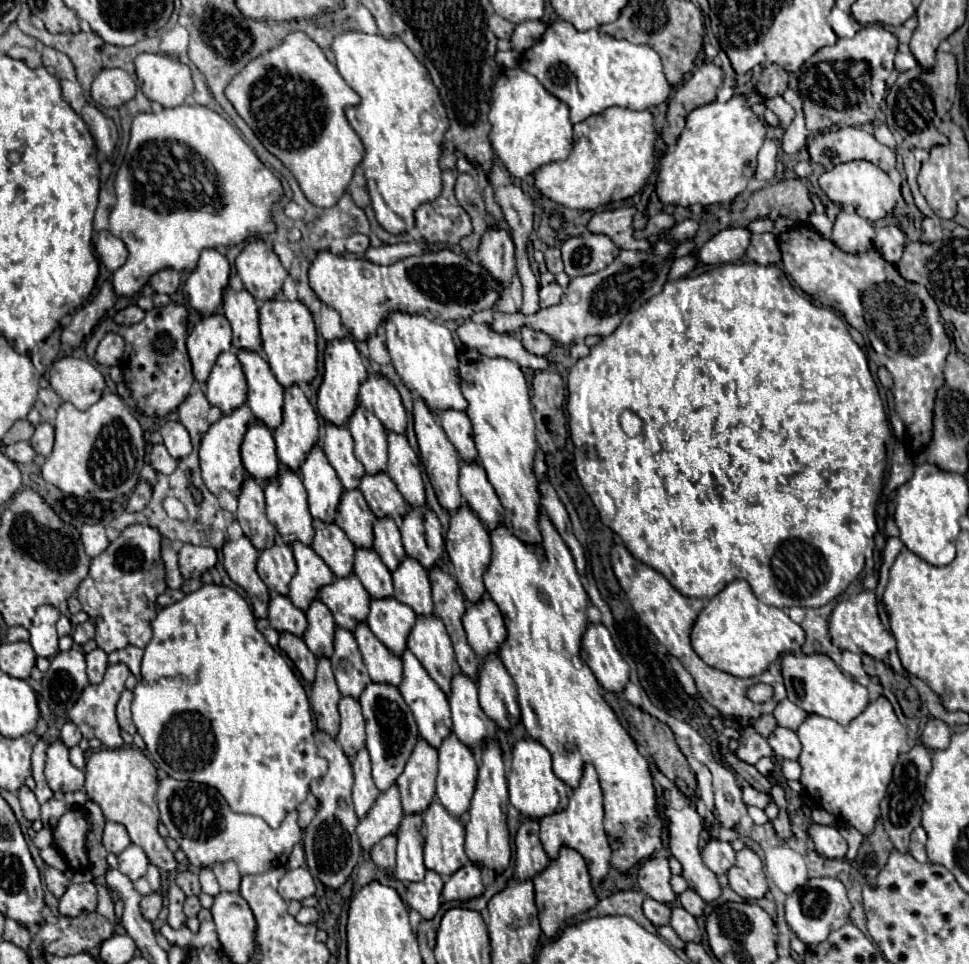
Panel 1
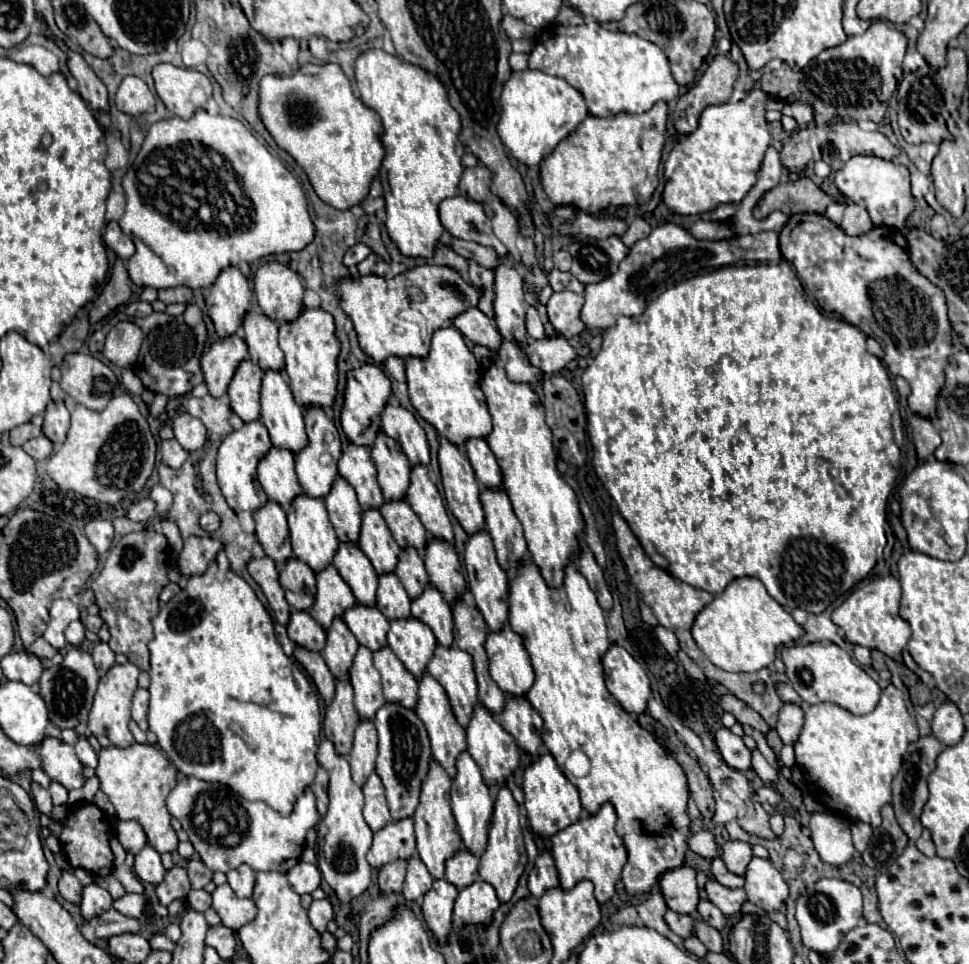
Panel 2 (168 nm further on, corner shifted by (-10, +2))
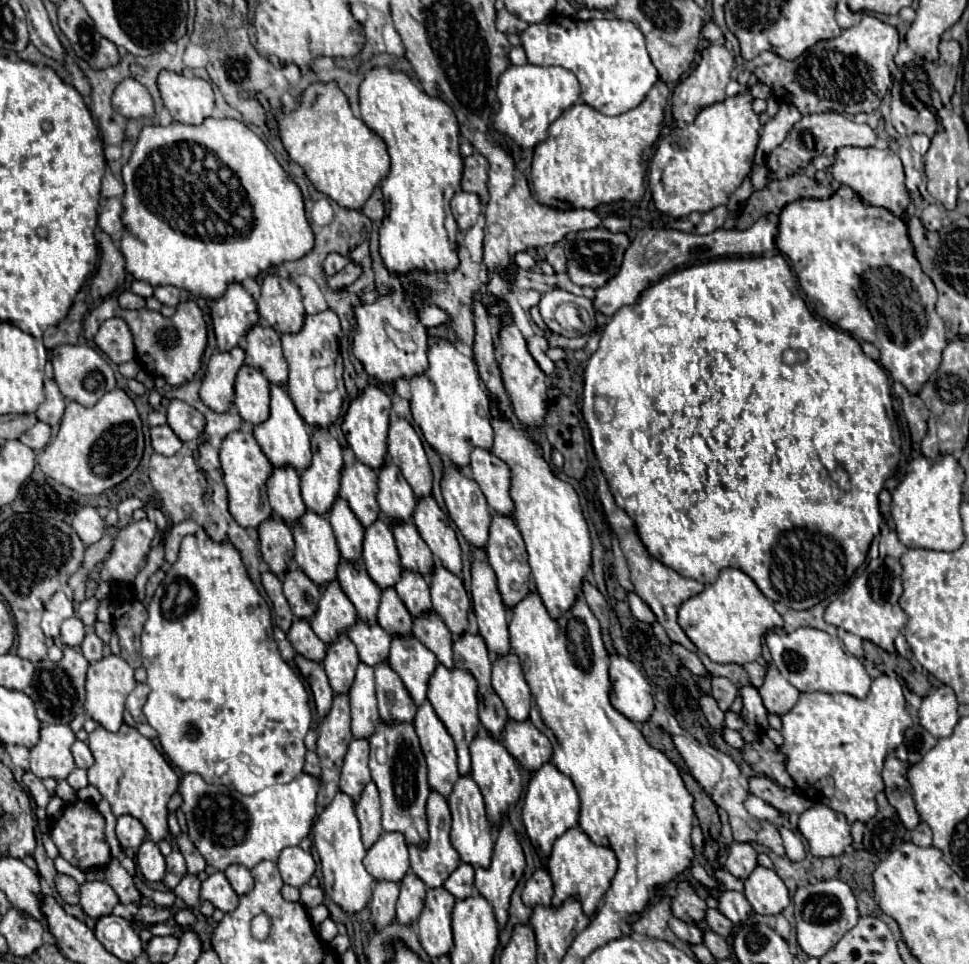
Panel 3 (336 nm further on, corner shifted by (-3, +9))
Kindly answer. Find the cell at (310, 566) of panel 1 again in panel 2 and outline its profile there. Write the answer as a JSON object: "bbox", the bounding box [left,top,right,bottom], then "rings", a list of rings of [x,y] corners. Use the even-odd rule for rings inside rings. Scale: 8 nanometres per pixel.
{"bbox":[309,566,355,628],"rings":[[[325,566],[315,574],[317,578],[317,594],[309,614],[327,628],[335,616],[341,616],[345,608],[355,604],[355,596],[349,584],[339,576],[335,566]]]}

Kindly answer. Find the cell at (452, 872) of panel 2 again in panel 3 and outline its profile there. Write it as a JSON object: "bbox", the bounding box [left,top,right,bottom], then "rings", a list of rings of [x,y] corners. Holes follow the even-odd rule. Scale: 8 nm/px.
{"bbox":[444,863,474,899],"rings":[[[462,863],[444,883],[446,891],[450,891],[456,899],[468,899],[474,895],[474,867]]]}

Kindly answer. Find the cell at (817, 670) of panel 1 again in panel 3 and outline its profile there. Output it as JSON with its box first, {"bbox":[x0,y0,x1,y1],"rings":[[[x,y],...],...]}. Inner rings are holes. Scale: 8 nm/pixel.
{"bbox":[766,627,872,699],"rings":[[[800,627],[792,633],[778,635],[770,631],[766,635],[766,645],[770,649],[776,669],[788,679],[798,691],[824,691],[824,693],[848,693],[864,699],[870,691],[872,679],[868,677],[864,665],[850,653],[846,653],[838,639],[830,637],[826,631]]]}

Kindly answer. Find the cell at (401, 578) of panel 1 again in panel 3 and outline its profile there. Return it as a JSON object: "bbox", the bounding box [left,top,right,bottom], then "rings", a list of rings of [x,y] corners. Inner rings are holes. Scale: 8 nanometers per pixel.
{"bbox":[412,611,454,667],"rings":[[[434,611],[414,619],[412,633],[426,649],[430,649],[436,655],[438,663],[442,663],[444,667],[454,667],[452,633],[448,631],[448,627],[442,623],[442,619]]]}

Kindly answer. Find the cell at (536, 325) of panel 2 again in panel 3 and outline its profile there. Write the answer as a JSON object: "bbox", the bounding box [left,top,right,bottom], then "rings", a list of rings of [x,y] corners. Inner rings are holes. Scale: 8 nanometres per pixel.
{"bbox":[530,335,554,373],"rings":[[[534,335],[532,339],[530,339],[530,355],[534,357],[534,361],[540,365],[542,361],[546,361],[548,363],[548,373],[552,373],[554,371],[554,361],[546,355],[546,349],[548,349],[548,345],[546,345],[546,339],[544,337],[538,337],[538,335]]]}

